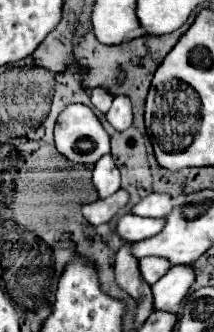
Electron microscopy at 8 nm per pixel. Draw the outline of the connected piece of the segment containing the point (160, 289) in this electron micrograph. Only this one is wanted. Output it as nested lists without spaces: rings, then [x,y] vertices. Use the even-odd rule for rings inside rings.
[[[192,264],[172,266],[154,286],[154,308],[156,310],[176,310],[182,300],[190,294],[196,282],[196,268]]]

